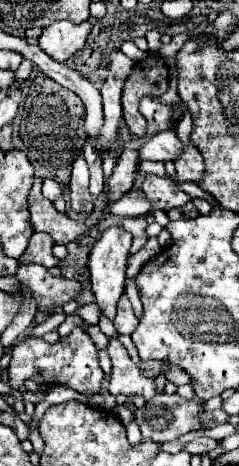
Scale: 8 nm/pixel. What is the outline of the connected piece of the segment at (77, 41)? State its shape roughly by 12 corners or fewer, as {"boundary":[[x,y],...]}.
{"boundary":[[54,21],[38,39],[40,49],[64,63],[86,45],[88,21]]}

